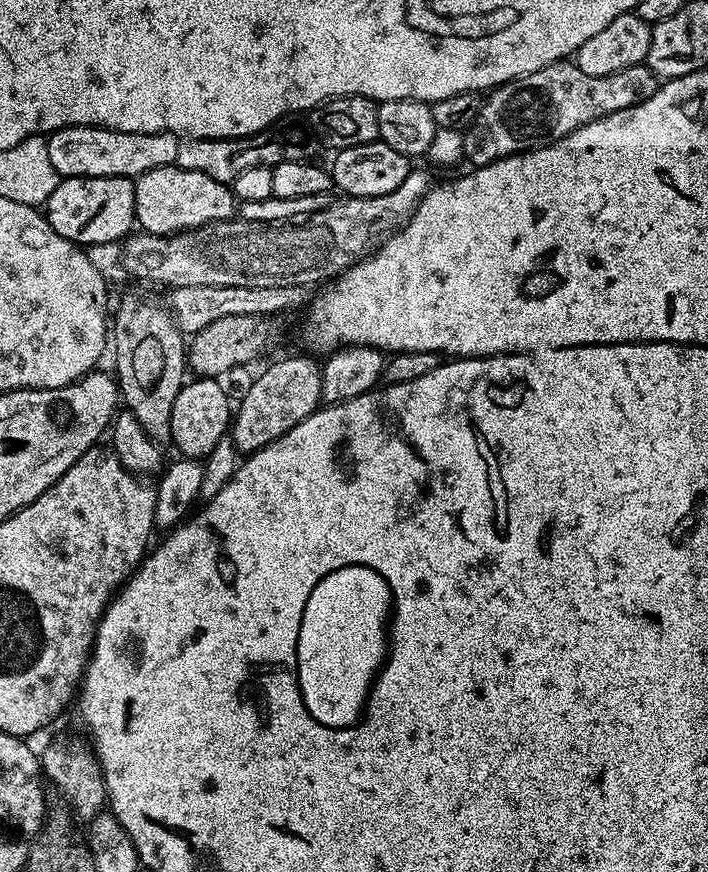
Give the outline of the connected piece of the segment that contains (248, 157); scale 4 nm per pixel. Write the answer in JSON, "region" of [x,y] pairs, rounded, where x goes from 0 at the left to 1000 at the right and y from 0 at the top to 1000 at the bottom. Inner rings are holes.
{"region":[[[390,144],[383,149],[364,151],[359,156],[343,156],[335,161],[292,161],[278,156],[256,159],[247,192],[284,197],[308,209],[326,212],[328,206],[336,204],[336,200],[342,200],[346,195],[353,195],[353,190],[384,193],[398,186],[439,185],[445,180],[441,178],[449,172],[453,173],[455,166],[439,146],[395,146],[401,144]]]}

